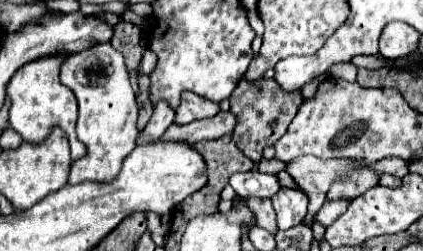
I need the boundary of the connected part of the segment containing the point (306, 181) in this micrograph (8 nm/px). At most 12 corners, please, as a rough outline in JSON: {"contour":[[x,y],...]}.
{"contour":[[303,155],[285,165],[309,195],[310,225],[323,205],[331,181],[351,173],[351,161],[321,161]]}

